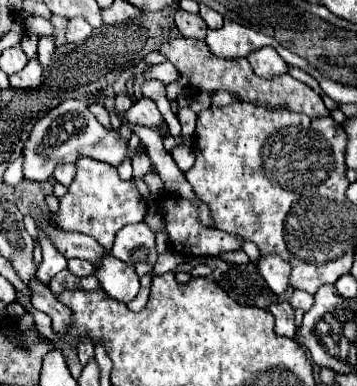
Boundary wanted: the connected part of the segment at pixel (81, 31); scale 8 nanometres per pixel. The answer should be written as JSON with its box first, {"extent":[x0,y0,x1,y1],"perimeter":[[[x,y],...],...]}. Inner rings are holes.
{"extent":[66,17,92,43],"perimeter":[[[76,17],[76,19],[70,19],[70,21],[68,21],[66,39],[68,39],[70,43],[82,43],[90,33],[92,33],[92,27],[90,27],[82,17]]]}

